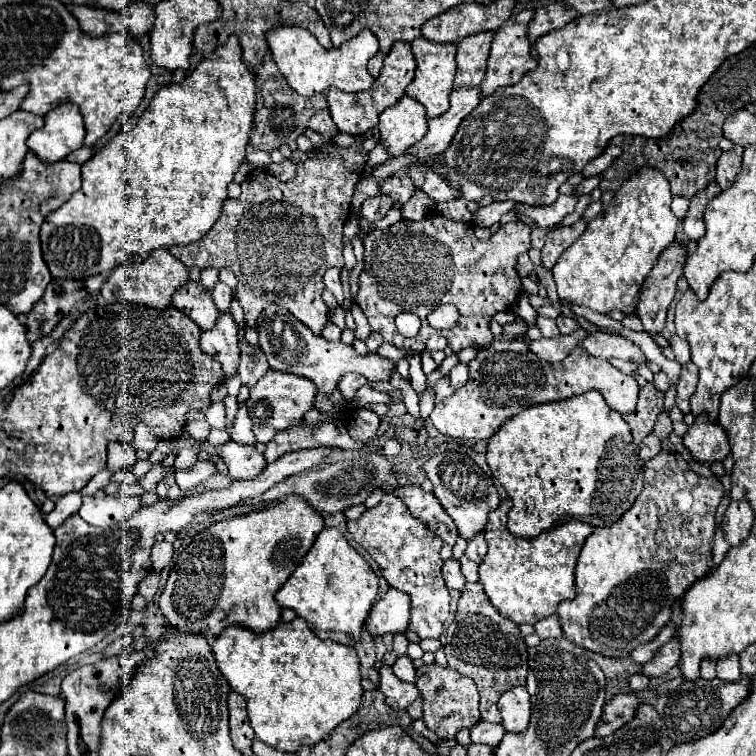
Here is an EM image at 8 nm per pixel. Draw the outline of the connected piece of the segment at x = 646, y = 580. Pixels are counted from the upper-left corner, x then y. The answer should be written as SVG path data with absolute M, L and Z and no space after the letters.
M664 452L646 462L644 474L644 490L632 504L632 512L644 516L640 522L644 528L632 530L632 512L626 512L616 524L608 528L596 528L584 542L578 556L576 598L562 602L556 610L568 640L590 652L612 658L626 658L636 646L656 638L670 620L672 604L682 598L694 580L702 578L712 568L712 542L716 526L714 514L724 496L722 482L716 476L698 476L690 470L688 462L680 454Z

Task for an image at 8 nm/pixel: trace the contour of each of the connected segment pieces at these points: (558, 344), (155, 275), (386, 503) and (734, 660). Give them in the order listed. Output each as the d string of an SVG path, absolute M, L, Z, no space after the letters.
M578 330L570 336L558 336L554 340L546 340L546 338L540 338L540 340L534 340L528 344L528 350L534 352L540 360L546 360L546 362L558 362L558 360L564 360L570 352L570 348L578 346L578 342L582 338L586 338L586 330Z
M158 250L150 260L138 260L138 264L126 264L122 268L116 268L112 276L102 286L102 296L106 302L130 302L130 304L144 304L148 308L166 310L170 306L172 294L182 288L188 282L188 268L174 260L168 250Z
M384 494L380 504L368 508L360 520L348 522L348 532L378 564L384 580L410 596L410 628L420 638L440 638L450 610L450 594L440 574L444 564L440 548L444 542L424 522L414 518L394 494Z
M730 654L730 656L724 656L716 662L716 674L720 680L724 682L734 682L734 680L740 680L742 674L740 674L740 660L736 654Z

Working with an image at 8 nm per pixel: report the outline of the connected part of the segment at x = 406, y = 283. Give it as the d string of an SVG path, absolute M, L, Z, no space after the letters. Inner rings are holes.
M434 212L428 214L420 222L396 222L394 226L386 230L370 230L364 236L364 272L358 280L358 296L356 304L366 314L370 326L374 332L378 332L386 342L394 344L396 348L402 348L406 352L424 352L428 338L436 332L426 322L426 316L436 310L440 304L454 304L460 312L460 318L454 328L442 330L440 334L450 340L450 348L454 352L460 352L464 348L486 348L494 336L488 328L492 316L496 312L508 310L522 294L522 280L516 272L516 260L522 252L530 250L530 226L522 224L520 220L502 224L496 234L490 236L490 240L478 240L474 236L474 226L468 222L454 222L446 220L442 214ZM400 312L412 312L422 320L422 328L414 338L404 338L398 334L394 318Z

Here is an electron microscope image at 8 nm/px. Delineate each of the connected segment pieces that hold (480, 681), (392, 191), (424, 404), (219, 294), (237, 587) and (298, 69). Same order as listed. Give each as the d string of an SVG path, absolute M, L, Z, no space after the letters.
M480 582L468 584L462 590L458 612L454 624L446 630L444 654L448 658L448 666L458 670L462 676L470 676L480 692L480 714L486 722L500 722L500 712L496 708L502 692L524 686L526 684L526 644L516 624L502 618L498 610L486 600L484 588Z
M390 176L382 186L380 186L380 192L390 196L394 202L398 204L404 204L410 200L410 196L414 194L416 186L412 184L412 180L408 176Z
M428 386L424 392L418 392L418 398L420 398L420 416L422 420L428 420L430 412L434 410L434 394L436 390L432 386Z
M218 282L216 288L212 290L212 298L214 298L216 308L218 308L222 314L230 312L230 302L232 302L232 288L230 288L230 286Z
M288 496L284 502L270 508L222 520L204 528L178 554L170 568L170 578L158 602L168 626L184 634L204 636L220 636L220 632L228 626L244 626L252 632L266 632L274 628L280 622L280 608L274 594L282 588L286 578L292 576L294 568L298 568L322 528L322 516L308 504L302 504L302 500L294 500L294 496Z
M290 26L272 28L266 34L266 40L272 52L272 60L276 62L280 74L286 78L290 88L294 88L294 92L298 92L300 96L310 98L316 94L324 94L330 88L358 94L370 90L374 84L374 78L368 76L366 64L378 52L378 40L374 34L366 32L366 28L354 40L342 44L342 48L332 50L322 48L318 40L314 40L314 36L306 32L306 28L290 28Z

